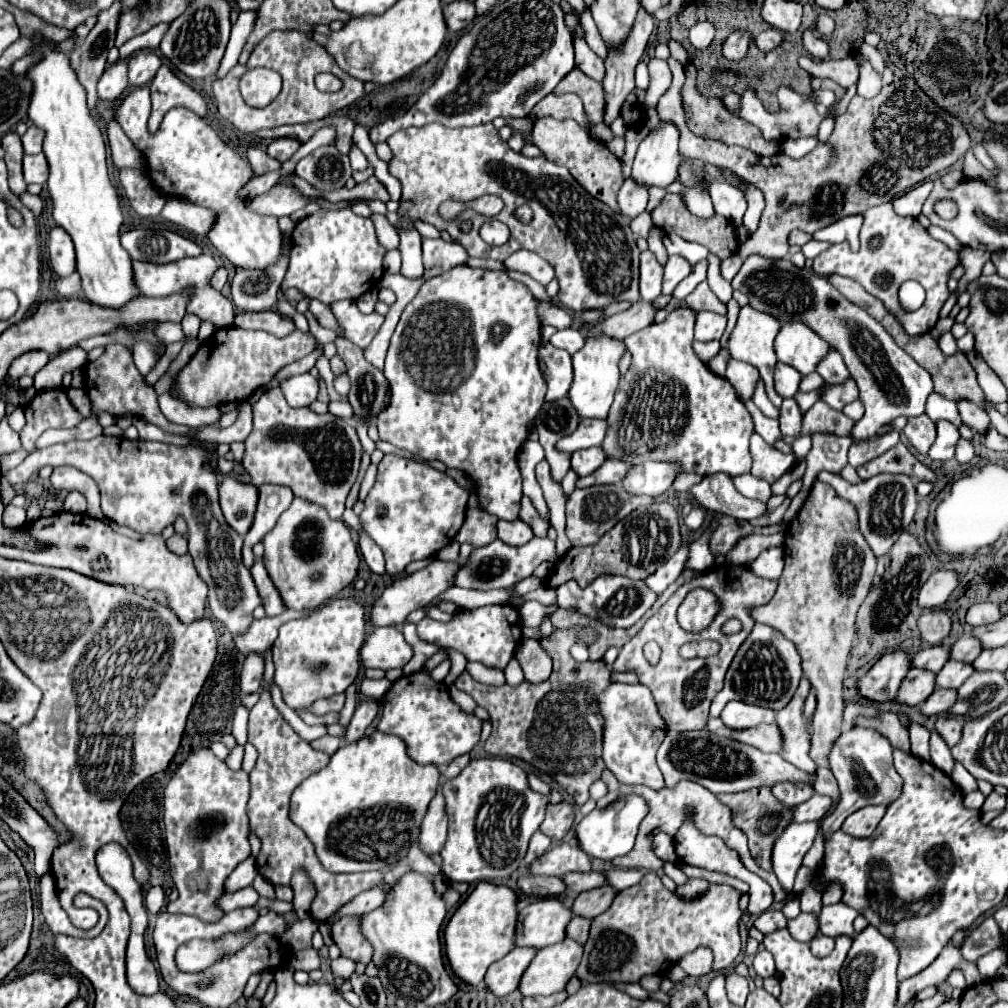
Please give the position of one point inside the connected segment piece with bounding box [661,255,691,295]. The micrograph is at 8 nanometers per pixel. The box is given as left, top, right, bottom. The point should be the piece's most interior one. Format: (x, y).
(676, 270)

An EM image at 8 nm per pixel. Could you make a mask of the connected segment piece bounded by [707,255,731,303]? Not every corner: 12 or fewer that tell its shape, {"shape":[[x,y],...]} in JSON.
{"shape":[[709,255],[707,283],[719,301],[731,297],[729,281],[719,273],[719,257]]}

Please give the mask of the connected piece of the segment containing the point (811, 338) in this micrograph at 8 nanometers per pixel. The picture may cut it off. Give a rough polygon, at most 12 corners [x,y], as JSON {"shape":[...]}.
{"shape":[[785,323],[775,339],[781,363],[805,377],[829,345],[805,323]]}

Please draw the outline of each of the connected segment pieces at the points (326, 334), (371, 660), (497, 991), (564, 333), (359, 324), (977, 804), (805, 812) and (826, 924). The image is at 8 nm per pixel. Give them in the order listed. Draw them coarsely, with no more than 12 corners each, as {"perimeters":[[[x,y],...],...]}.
{"perimeters":[[[310,311],[305,312],[309,319],[309,330],[319,345],[335,341],[331,329],[317,323]],[[395,627],[375,629],[361,647],[363,665],[405,667],[411,645]],[[515,947],[485,975],[495,997],[513,993],[537,949]],[[559,329],[551,345],[573,355],[585,345],[585,337],[577,329]],[[337,301],[331,311],[345,337],[363,349],[385,319],[363,315],[353,301]],[[981,791],[967,793],[963,805],[981,811],[985,795]],[[813,795],[793,809],[795,823],[819,821],[831,807],[825,795]],[[845,903],[821,909],[819,931],[827,937],[855,937],[859,913]]]}

